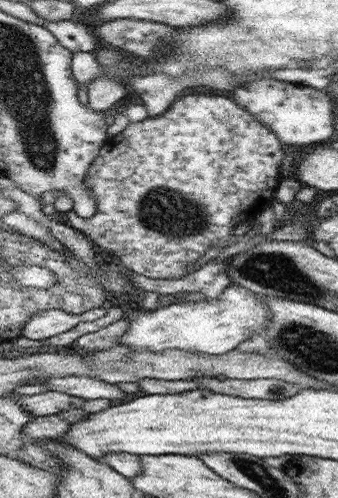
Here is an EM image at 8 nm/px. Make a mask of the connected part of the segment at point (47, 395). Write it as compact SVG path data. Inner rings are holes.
M47 391L40 394L21 396L14 394L14 398L22 404L24 410L34 414L34 417L58 414L68 409L80 409L86 401L60 391Z

